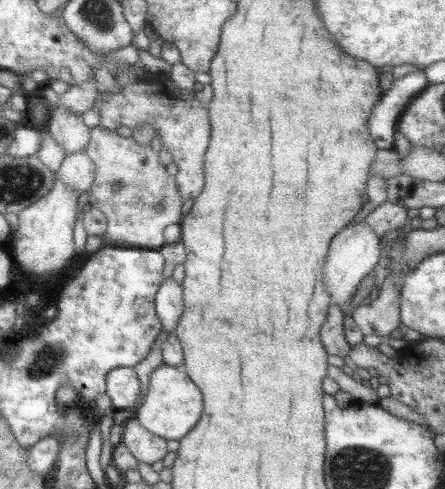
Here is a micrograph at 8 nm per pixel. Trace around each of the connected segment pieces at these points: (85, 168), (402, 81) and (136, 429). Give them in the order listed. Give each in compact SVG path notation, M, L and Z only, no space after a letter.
M85 151L69 153L59 170L78 194L87 191L94 179L94 164Z
M423 69L393 79L389 89L373 105L369 120L369 134L377 149L393 149L396 120L407 103L429 84Z
M129 417L122 425L124 434L120 442L138 461L150 465L157 460L162 460L163 456L167 454L165 439L147 431L135 417Z

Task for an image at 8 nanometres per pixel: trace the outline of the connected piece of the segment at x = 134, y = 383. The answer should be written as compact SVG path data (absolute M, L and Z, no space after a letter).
M115 367L108 372L105 393L110 398L112 408L129 408L139 396L141 384L131 367Z

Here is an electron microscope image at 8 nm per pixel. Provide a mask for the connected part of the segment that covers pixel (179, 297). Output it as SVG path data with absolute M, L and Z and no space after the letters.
M172 278L162 281L154 296L157 318L163 329L175 331L177 321L184 309L183 288Z

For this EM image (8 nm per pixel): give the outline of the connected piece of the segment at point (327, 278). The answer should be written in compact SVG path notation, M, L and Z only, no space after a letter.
M363 221L348 223L341 228L331 240L323 264L323 288L330 294L330 299L342 312L348 312L348 304L352 294L366 275L373 271L380 254L379 238L369 226L363 226Z

